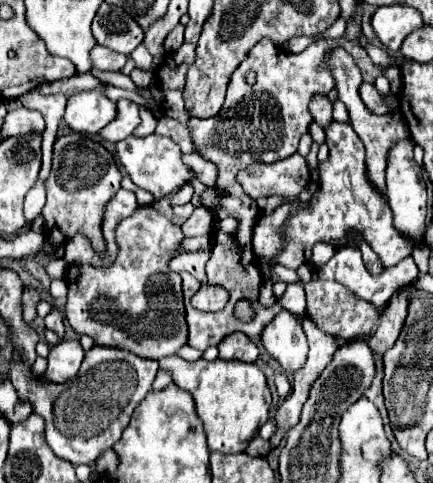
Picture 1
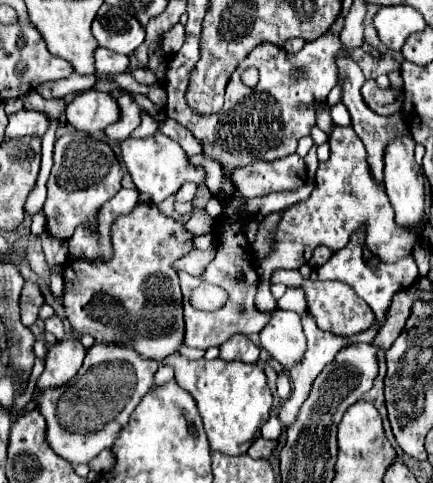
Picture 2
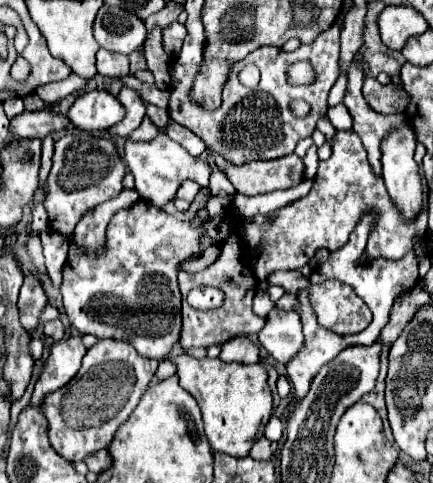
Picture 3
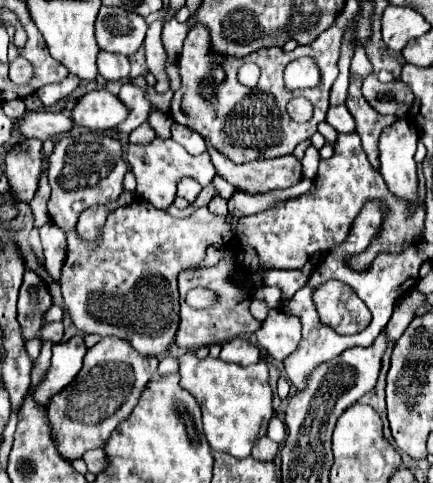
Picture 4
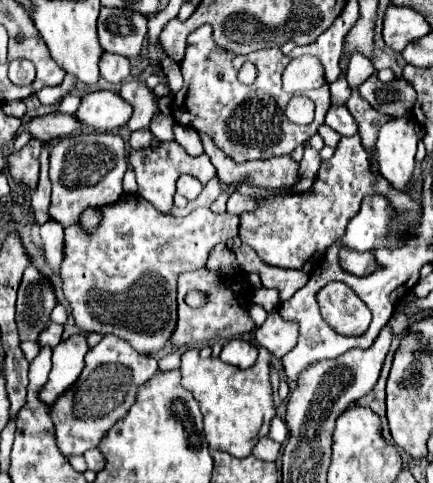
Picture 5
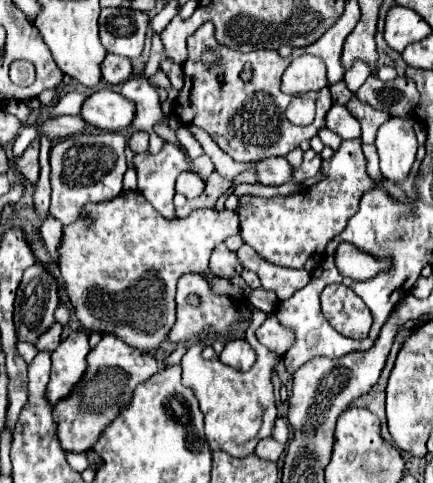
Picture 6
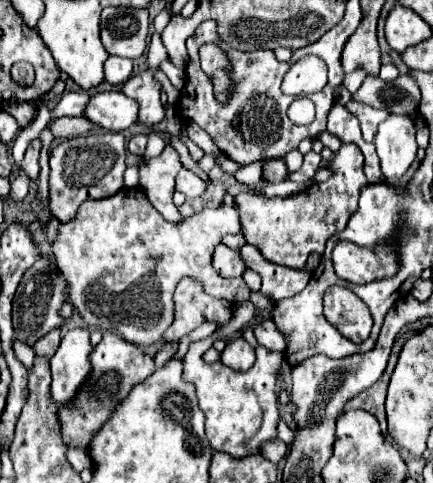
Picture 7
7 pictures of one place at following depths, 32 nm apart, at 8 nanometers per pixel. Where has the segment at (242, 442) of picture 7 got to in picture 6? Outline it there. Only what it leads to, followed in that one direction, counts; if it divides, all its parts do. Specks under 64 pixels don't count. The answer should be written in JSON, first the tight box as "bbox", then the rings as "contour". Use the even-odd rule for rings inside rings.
{"bbox":[182,303,276,458],"contour":[[[250,303],[242,305],[242,318],[250,318],[250,328],[245,332],[247,342],[257,354],[256,364],[242,372],[232,366],[222,364],[218,358],[204,360],[202,350],[204,344],[192,344],[182,358],[182,384],[194,390],[194,396],[200,402],[200,410],[204,414],[204,430],[206,440],[212,450],[224,450],[234,458],[244,458],[254,452],[254,446],[260,438],[264,438],[264,430],[272,428],[276,418],[274,408],[274,392],[272,392],[272,368],[276,364],[276,356],[260,344],[255,336],[255,330],[266,319],[266,314],[254,308]]]}

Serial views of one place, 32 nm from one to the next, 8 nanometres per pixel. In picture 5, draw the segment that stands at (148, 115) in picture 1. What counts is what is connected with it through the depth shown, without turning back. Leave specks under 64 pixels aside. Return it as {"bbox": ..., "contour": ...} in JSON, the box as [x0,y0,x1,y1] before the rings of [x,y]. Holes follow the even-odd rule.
{"bbox":[130,128,154,148],"contour":[[[140,128],[130,134],[130,146],[132,148],[148,148],[152,144],[152,138],[154,138],[154,134],[150,128]]]}

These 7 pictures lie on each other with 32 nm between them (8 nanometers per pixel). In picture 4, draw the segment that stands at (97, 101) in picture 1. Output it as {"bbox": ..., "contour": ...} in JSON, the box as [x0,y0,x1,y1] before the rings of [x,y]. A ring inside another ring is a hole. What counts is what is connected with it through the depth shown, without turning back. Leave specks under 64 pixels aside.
{"bbox":[70,90,128,132],"contour":[[[94,90],[78,98],[70,112],[76,126],[84,126],[94,132],[104,132],[116,128],[128,116],[128,108],[118,100],[118,96],[108,90]]]}

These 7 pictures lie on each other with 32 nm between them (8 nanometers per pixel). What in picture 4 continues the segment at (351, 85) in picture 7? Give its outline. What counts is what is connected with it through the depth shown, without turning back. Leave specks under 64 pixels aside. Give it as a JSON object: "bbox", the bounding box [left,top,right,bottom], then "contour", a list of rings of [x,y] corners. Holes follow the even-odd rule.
{"bbox":[350,47,372,79],"contour":[[[358,47],[352,58],[350,66],[350,75],[358,75],[362,79],[366,78],[372,72],[372,65],[368,60],[365,48]]]}

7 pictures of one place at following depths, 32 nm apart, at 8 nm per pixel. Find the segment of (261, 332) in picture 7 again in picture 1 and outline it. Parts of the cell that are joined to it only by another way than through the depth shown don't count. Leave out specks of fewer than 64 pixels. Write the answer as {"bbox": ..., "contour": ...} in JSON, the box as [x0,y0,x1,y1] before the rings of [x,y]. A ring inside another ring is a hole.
{"bbox":[262,312,308,376],"contour":[[[280,312],[262,332],[262,344],[272,358],[280,362],[284,372],[292,376],[308,358],[308,342],[302,326],[292,312]]]}

